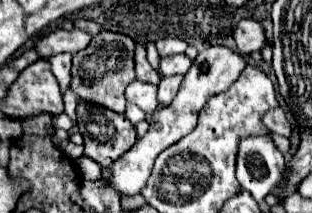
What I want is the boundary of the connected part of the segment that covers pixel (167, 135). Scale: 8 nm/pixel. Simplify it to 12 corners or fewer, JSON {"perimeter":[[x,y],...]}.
{"perimeter":[[197,55],[173,103],[111,165],[119,197],[141,195],[157,155],[197,125],[209,97],[239,79],[245,57]]}

